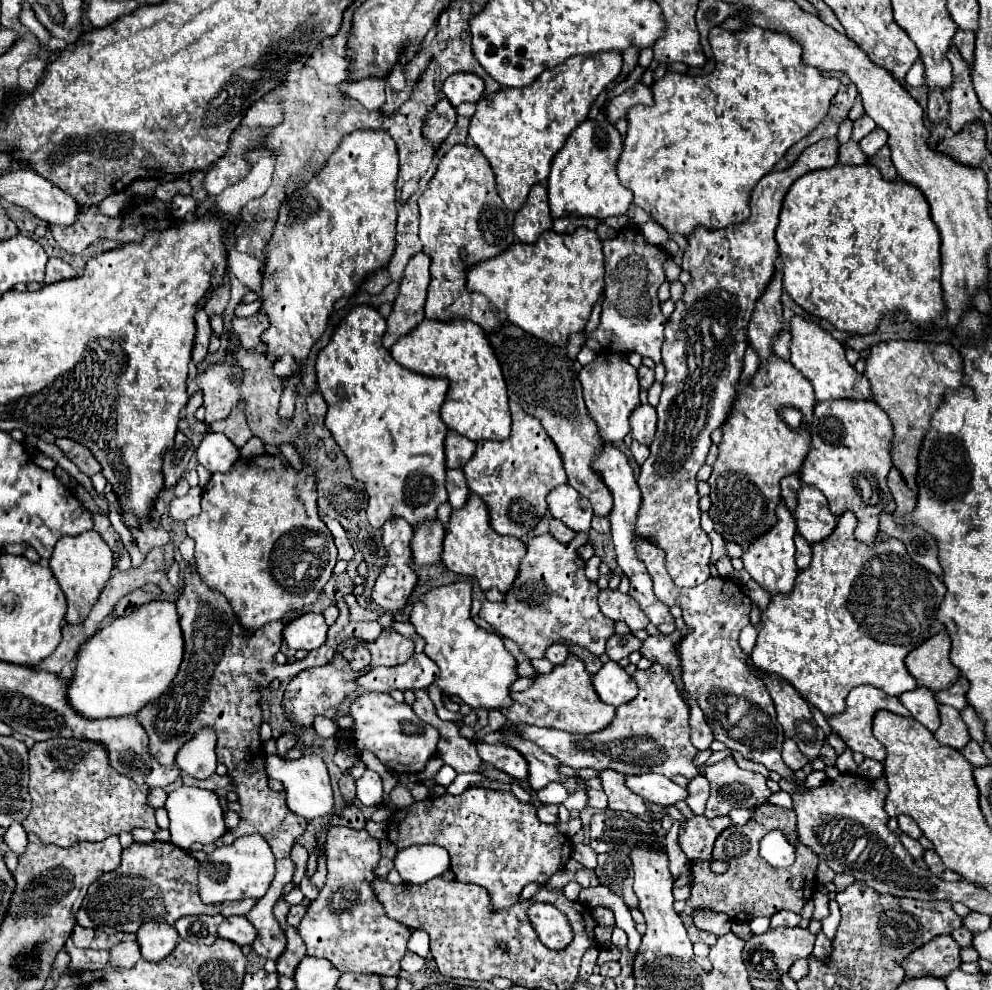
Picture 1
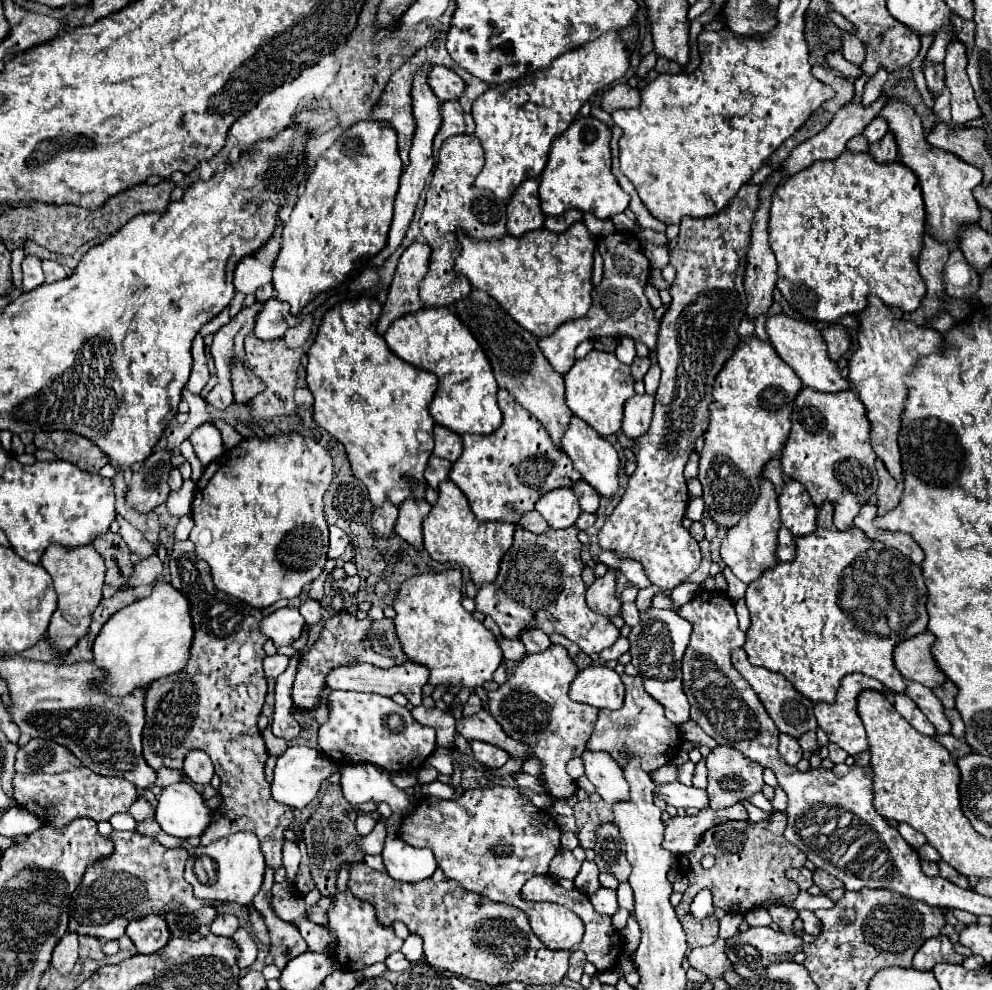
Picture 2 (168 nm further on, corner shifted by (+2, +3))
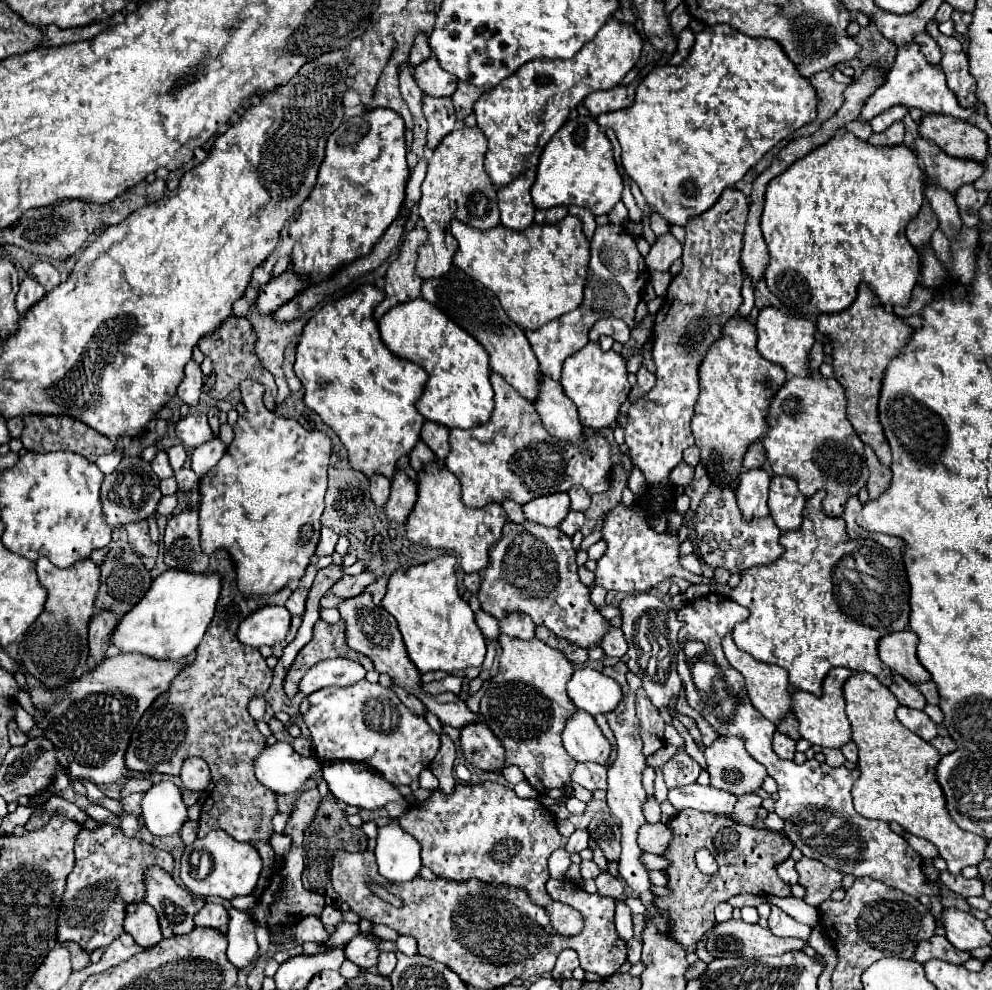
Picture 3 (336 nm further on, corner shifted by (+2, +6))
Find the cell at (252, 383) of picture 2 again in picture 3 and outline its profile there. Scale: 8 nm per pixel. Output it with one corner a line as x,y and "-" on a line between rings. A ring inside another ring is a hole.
230,316
222,322
222,326
216,330
216,334
212,334
210,338
202,338
198,348
200,352
212,360
214,364
214,372
216,372
216,382
214,386
208,390
210,398
214,400
224,400
232,390
238,388
238,384
246,378
258,378
264,386
266,386
266,394
264,394
264,402
266,408
272,412
272,406
276,406
276,384
274,384
274,376
262,366
262,362
258,362
258,356
254,354
254,330
250,326
248,318
236,318

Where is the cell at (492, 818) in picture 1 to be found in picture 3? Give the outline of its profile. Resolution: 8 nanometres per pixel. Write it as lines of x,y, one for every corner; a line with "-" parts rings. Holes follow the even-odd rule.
456,784
452,794
434,790
428,800
414,804
398,824
412,834
422,846
422,864
436,876
464,882
478,878
484,882
502,882
524,888
532,902
544,906
550,914
552,926
566,936
582,930
584,922
578,910
554,902
546,894
548,858
554,850
566,846
566,838
558,832
552,814
538,802
518,798
514,790
496,784

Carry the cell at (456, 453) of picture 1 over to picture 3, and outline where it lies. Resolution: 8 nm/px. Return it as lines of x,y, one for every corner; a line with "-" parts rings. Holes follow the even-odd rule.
426,420
426,422
422,424
422,430
420,430
422,442
426,442
426,446
434,452
434,456
436,456
436,460
438,460
440,464
444,462
446,454
450,452
448,434
450,434
450,430
448,430
446,426
434,424
434,422
430,422
430,420
-
438,448
440,448
440,450
438,450
-
440,452
442,452
442,460
440,460

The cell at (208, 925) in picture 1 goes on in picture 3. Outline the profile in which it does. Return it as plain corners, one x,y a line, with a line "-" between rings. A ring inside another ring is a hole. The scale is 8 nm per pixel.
156,866
146,870
144,902
156,910
160,928
172,934
188,934
194,928
194,914
204,906
202,898
178,886
166,870

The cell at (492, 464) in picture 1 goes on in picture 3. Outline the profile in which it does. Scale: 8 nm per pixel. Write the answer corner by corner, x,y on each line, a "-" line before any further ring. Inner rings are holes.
490,374
494,388
494,412
484,426
468,430
450,430
450,452
446,468
462,482
462,500
470,508
482,508
490,502
514,500
526,504
534,498
568,492
572,486
586,488
588,494
600,494
610,488
610,442
600,432
584,432
586,446
570,446
550,438
534,406
522,398
500,374

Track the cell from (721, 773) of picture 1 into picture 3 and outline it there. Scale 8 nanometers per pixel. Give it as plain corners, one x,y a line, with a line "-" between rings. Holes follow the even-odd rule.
718,736
712,746
704,750
704,758
712,786
732,794
758,792
762,780
768,776
764,766
746,752
742,740
736,736

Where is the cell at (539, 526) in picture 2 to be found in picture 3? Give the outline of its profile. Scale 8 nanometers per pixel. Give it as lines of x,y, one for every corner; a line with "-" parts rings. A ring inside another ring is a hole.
504,500
502,502
502,508
504,508
508,520
512,520
512,522
524,522
526,520
524,514
522,514
522,506
516,504
514,500

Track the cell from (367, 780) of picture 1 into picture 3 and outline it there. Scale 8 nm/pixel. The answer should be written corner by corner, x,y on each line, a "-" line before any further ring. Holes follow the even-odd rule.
347,760
324,763
322,778
338,802
364,810
376,810
392,800
404,798
398,788
394,788
364,764
354,764

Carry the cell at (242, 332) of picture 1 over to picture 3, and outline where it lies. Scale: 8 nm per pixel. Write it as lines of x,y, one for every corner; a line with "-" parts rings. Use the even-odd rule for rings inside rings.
298,298
286,302
284,306
280,306
276,312
274,312
274,318
278,322
292,322
296,318
302,316
302,310
300,310
300,304
298,304

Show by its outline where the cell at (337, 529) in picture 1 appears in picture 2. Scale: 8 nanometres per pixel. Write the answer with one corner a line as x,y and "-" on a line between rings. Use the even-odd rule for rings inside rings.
330,525
330,549
328,549
328,557
330,559
338,559
346,551
348,543
350,543
348,535
342,529
338,529
336,525

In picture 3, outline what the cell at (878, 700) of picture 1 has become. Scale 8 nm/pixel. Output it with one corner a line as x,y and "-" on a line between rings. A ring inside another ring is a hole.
834,668
830,670
830,674
826,674
824,682
822,682
822,696
814,696
810,692
802,692
802,690
792,690
790,698
792,698
792,714
796,716
796,720
800,722
798,732
804,740
808,740
814,746
822,746
822,748
840,748
846,742
850,742
852,738
852,730
850,730
850,722
844,714
844,698
842,698
842,686
848,680
848,676
852,676
854,672
848,668

